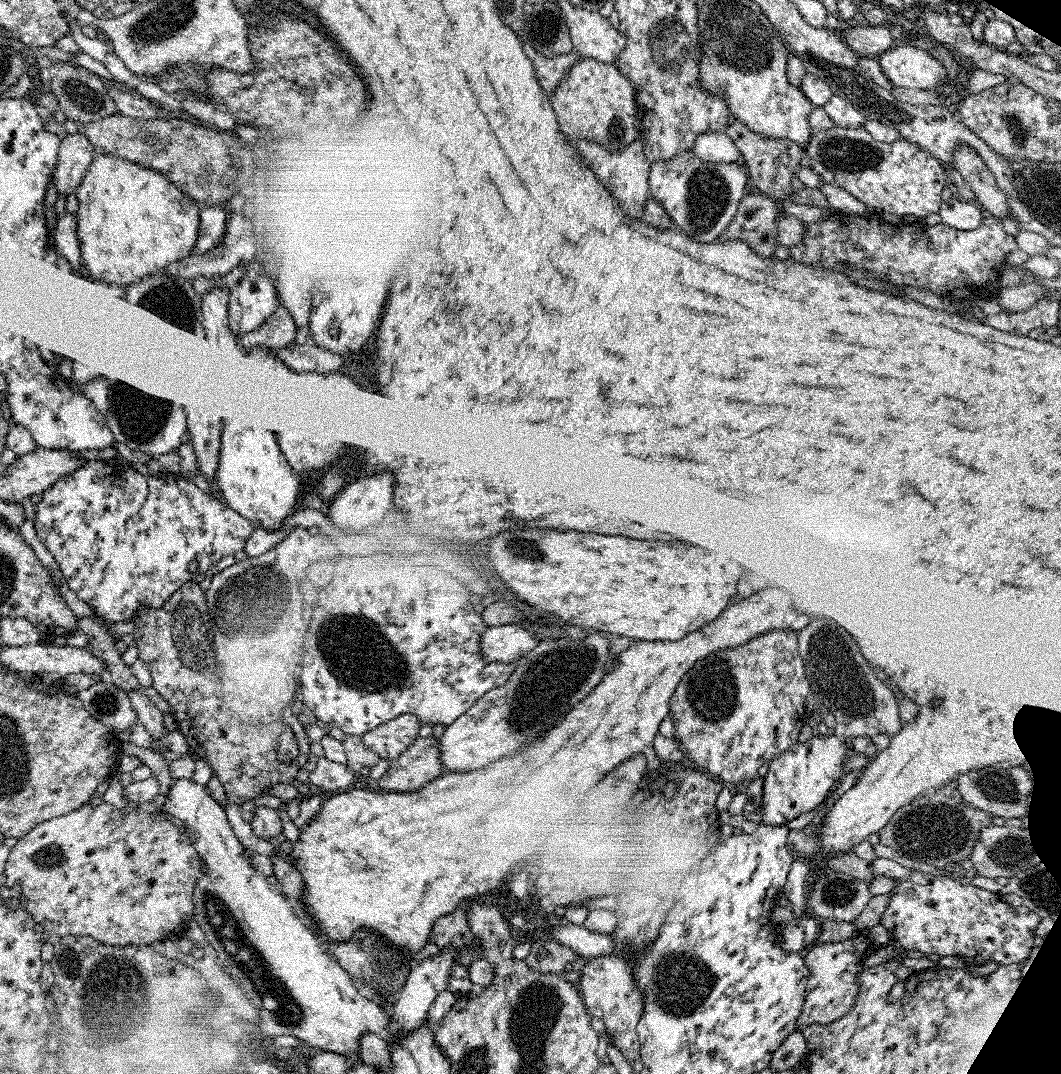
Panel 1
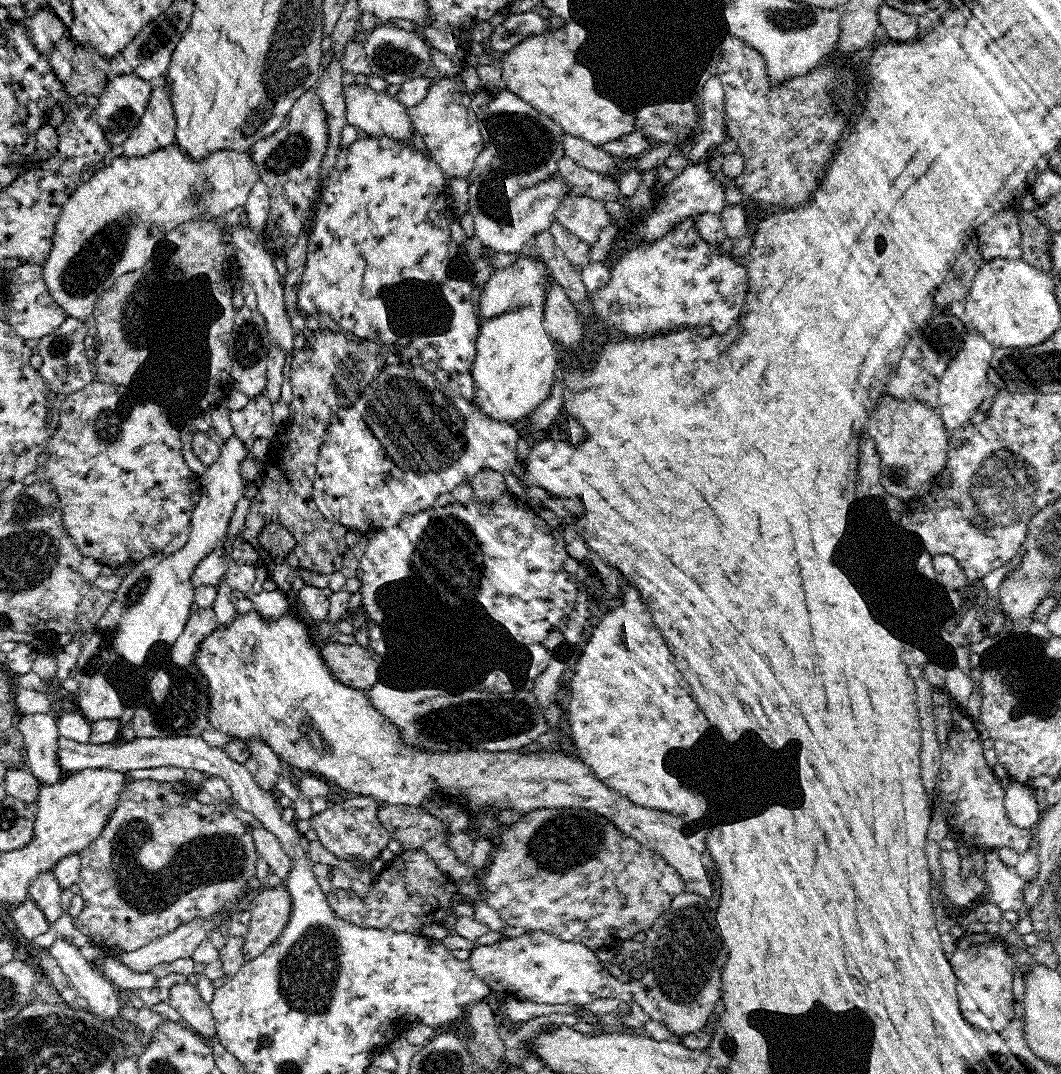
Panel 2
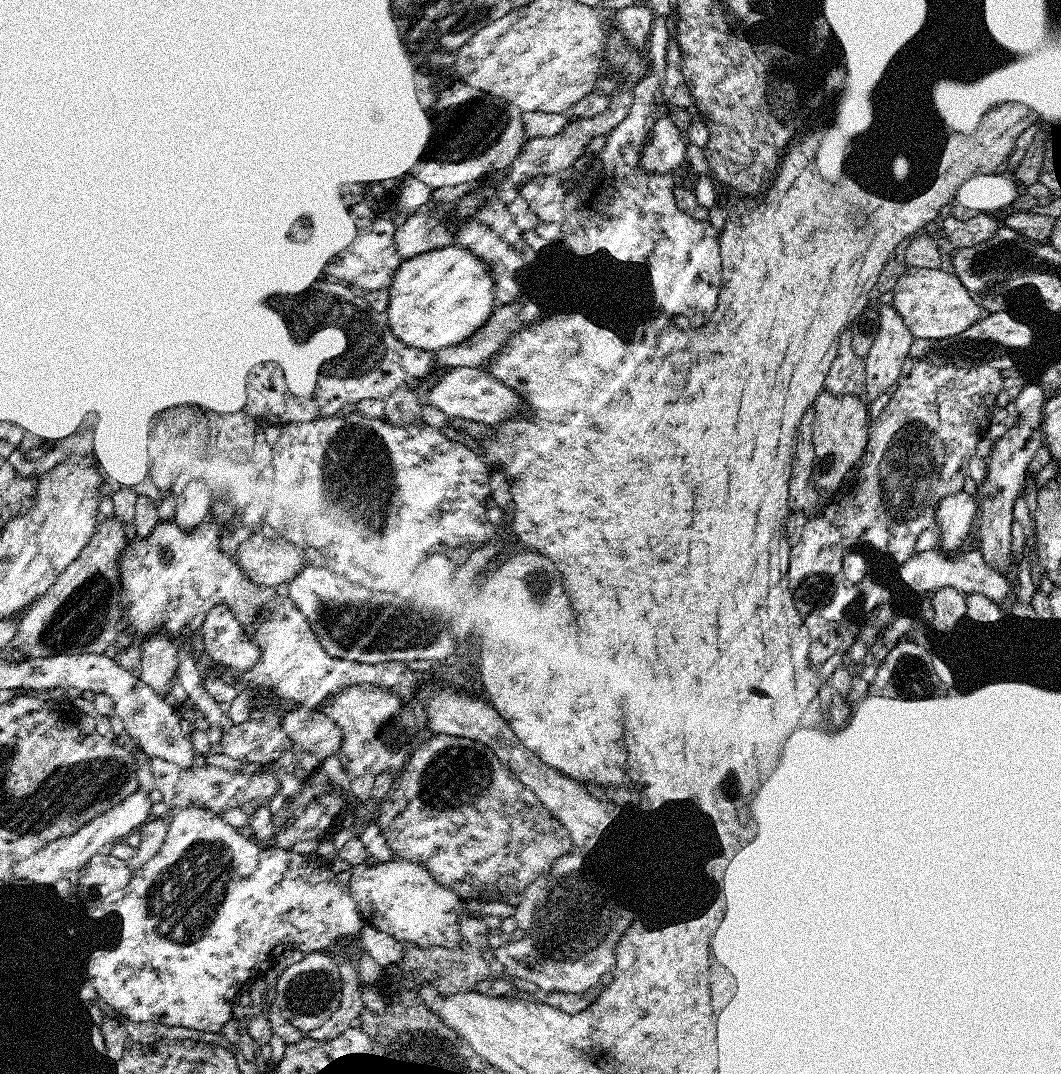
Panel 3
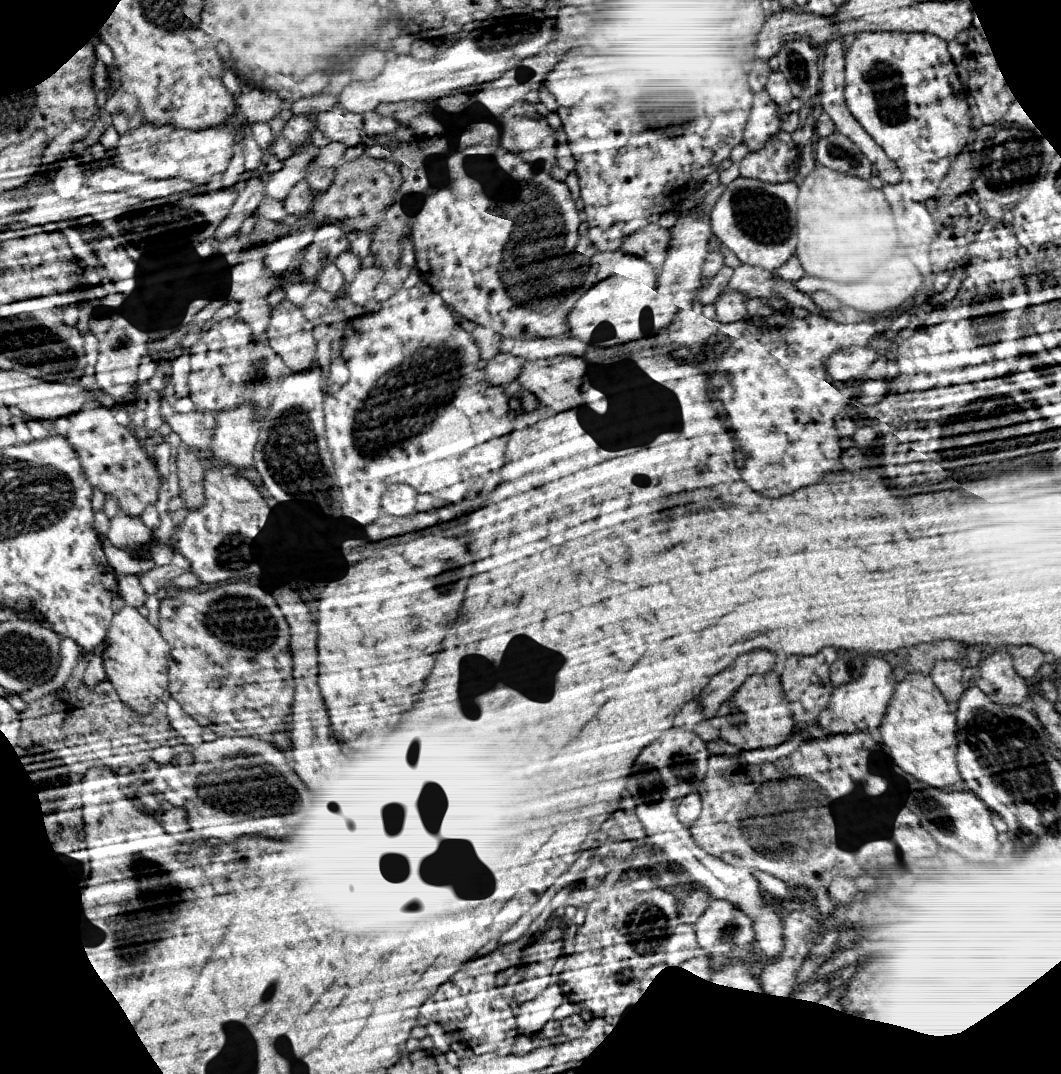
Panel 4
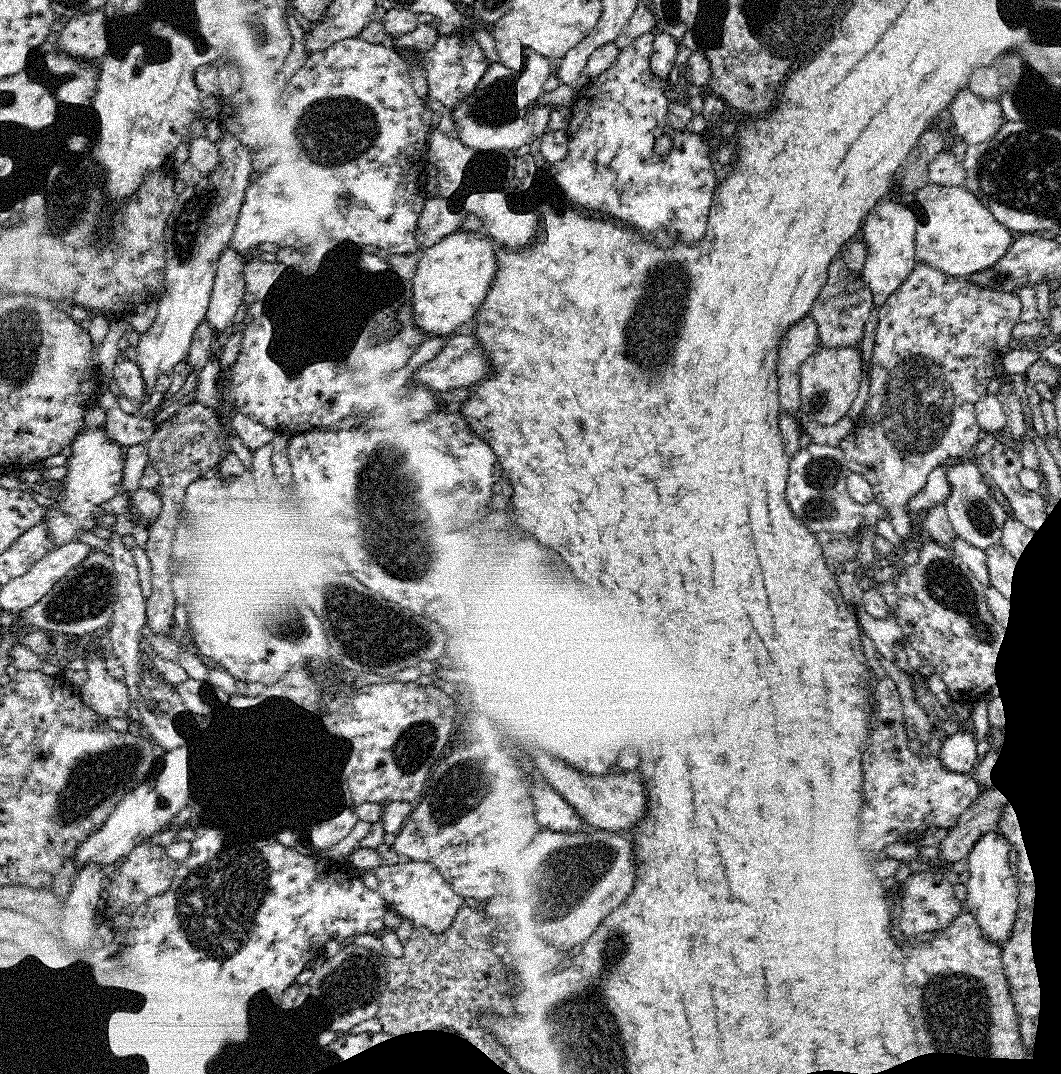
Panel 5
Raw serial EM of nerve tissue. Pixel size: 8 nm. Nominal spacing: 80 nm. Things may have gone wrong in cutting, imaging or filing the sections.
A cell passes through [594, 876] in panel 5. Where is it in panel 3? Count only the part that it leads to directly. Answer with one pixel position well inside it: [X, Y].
[574, 915]

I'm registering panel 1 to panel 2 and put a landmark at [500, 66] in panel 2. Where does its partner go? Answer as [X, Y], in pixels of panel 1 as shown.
[98, 279]

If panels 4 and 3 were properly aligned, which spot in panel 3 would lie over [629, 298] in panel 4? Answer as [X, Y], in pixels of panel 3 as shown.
[423, 300]

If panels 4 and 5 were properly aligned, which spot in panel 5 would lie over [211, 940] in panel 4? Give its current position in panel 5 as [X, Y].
[652, 1023]

